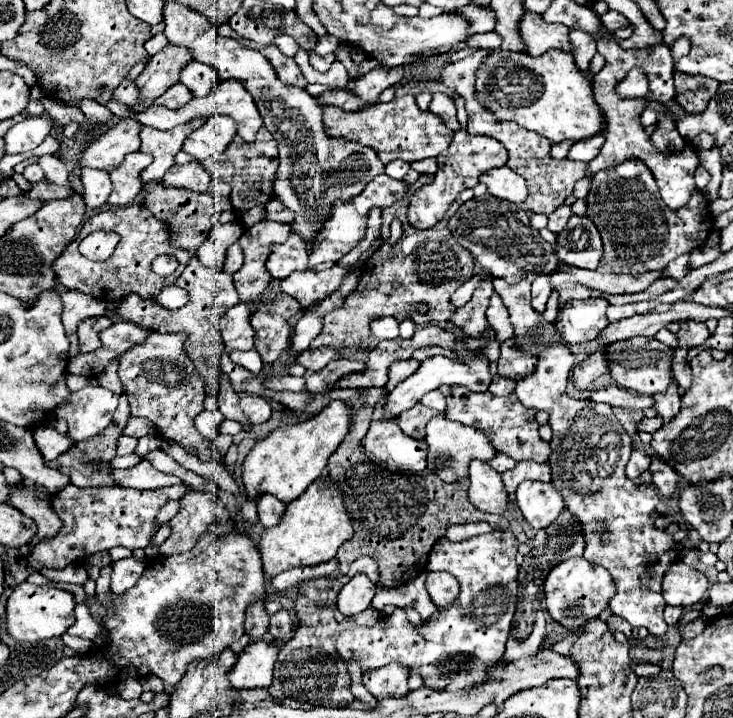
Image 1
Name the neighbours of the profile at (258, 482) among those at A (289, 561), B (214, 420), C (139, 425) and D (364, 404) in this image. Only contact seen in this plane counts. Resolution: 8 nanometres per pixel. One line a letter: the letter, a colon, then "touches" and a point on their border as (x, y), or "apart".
A: touches (306, 489)
B: apart
C: apart
D: touches (347, 432)

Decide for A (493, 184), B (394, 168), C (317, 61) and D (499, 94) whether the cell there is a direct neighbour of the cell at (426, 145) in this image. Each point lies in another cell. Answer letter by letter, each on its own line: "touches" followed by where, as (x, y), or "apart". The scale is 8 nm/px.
A: apart
B: touches (398, 159)
C: apart
D: apart

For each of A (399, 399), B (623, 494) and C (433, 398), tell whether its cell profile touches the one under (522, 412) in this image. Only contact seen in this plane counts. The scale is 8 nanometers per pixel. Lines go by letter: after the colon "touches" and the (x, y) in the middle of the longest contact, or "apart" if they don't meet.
A: touches (465, 387)
B: touches (523, 403)
C: touches (445, 398)

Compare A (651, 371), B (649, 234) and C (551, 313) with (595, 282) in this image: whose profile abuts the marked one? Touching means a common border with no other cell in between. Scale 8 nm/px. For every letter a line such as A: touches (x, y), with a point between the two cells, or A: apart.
A: apart
B: touches (626, 272)
C: apart

